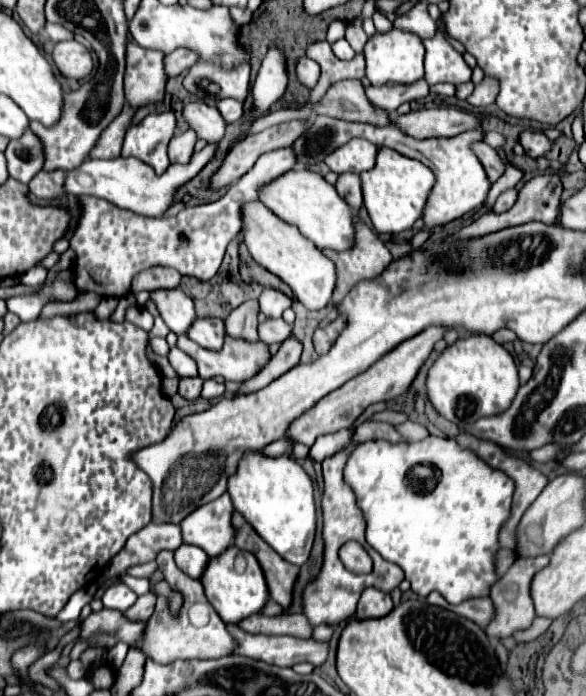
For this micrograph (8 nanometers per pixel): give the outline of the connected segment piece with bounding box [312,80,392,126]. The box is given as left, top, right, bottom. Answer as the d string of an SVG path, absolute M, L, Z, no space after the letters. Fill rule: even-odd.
M342 80L332 84L324 98L318 102L318 106L314 106L312 110L314 114L348 122L366 122L374 126L392 124L386 110L370 104L360 80Z

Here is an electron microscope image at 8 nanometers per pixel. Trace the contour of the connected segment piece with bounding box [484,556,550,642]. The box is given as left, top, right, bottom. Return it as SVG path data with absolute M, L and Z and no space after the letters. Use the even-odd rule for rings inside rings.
M536 556L536 558L520 558L516 560L508 572L498 578L492 586L490 586L490 600L494 604L494 618L488 622L488 626L484 628L486 636L490 640L504 640L508 638L514 630L524 630L532 624L534 620L534 604L532 604L532 598L530 598L530 582L532 582L532 576L542 570L546 564L550 562L548 556Z

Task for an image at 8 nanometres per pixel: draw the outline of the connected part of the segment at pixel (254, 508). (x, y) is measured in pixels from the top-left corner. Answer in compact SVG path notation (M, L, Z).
M246 452L236 472L228 478L228 496L234 510L238 510L260 538L286 562L302 566L308 560L316 530L314 488L310 476L292 456L270 458L262 452Z

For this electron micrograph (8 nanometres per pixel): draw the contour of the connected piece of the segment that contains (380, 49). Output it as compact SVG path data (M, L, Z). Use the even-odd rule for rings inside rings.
M392 28L384 34L374 34L368 38L364 46L366 54L366 78L372 82L372 86L384 86L384 84L410 84L424 76L424 44L420 36Z

